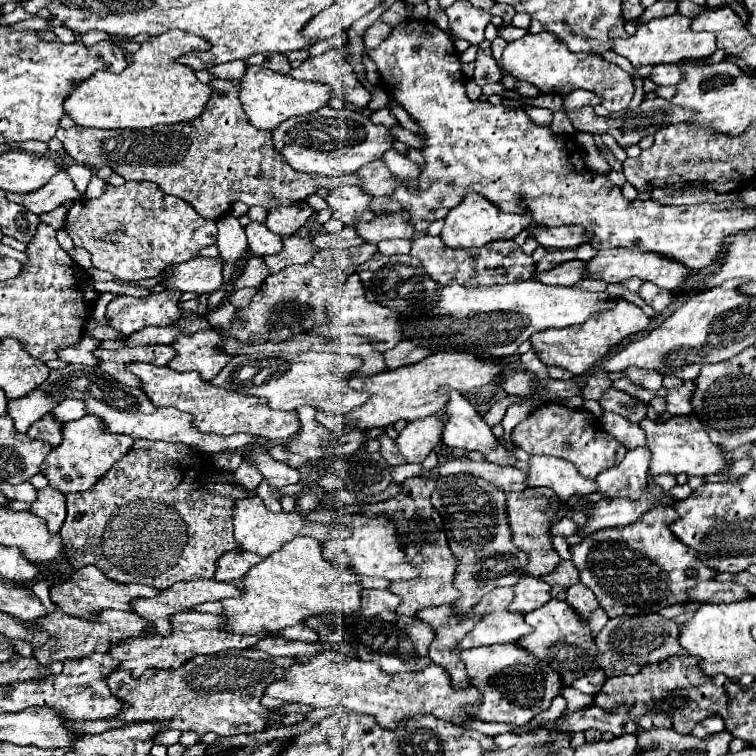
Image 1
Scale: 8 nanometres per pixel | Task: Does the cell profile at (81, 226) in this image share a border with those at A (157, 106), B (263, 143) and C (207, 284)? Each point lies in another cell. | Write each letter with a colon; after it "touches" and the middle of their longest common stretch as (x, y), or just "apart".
A: apart
B: touches (174, 196)
C: touches (178, 263)

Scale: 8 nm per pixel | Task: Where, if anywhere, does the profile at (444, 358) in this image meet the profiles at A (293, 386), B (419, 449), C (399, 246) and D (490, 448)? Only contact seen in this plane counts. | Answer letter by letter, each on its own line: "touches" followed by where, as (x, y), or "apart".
A: touches (352, 409)
B: touches (425, 416)
C: apart
D: touches (448, 395)

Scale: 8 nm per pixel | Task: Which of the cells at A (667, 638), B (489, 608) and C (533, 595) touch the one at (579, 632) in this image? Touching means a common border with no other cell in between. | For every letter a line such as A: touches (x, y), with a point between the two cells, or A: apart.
A: touches (597, 651)
B: touches (529, 625)
C: touches (538, 607)

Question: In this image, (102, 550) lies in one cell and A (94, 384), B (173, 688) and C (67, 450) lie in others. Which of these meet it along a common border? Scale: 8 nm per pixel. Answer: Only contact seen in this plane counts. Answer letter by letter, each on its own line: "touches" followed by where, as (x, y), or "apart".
A: touches (155, 440)
B: apart
C: touches (104, 473)

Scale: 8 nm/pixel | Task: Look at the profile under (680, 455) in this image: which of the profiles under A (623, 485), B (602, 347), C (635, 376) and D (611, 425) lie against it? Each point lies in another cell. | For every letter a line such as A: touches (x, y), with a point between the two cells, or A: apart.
A: touches (649, 458)
B: apart
C: apart
D: touches (643, 431)

